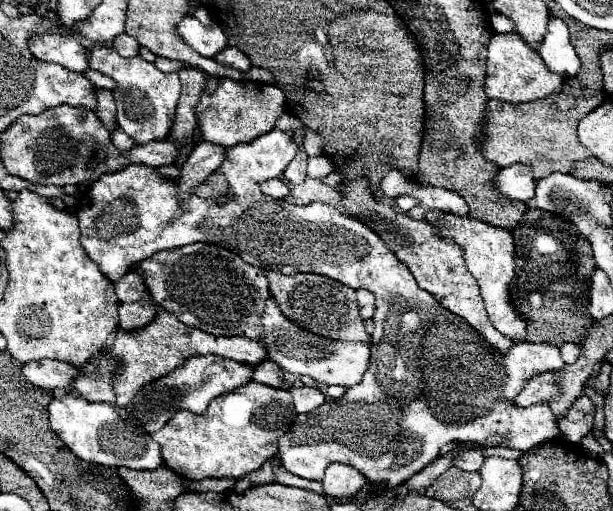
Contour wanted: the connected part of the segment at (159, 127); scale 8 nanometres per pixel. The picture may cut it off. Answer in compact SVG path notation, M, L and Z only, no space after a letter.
M105 46L89 48L89 68L115 80L113 98L117 104L117 124L135 142L147 144L153 140L163 140L169 134L171 118L175 116L175 106L181 94L177 72L161 72L155 68L155 64L143 60L141 56L123 58L113 48Z

